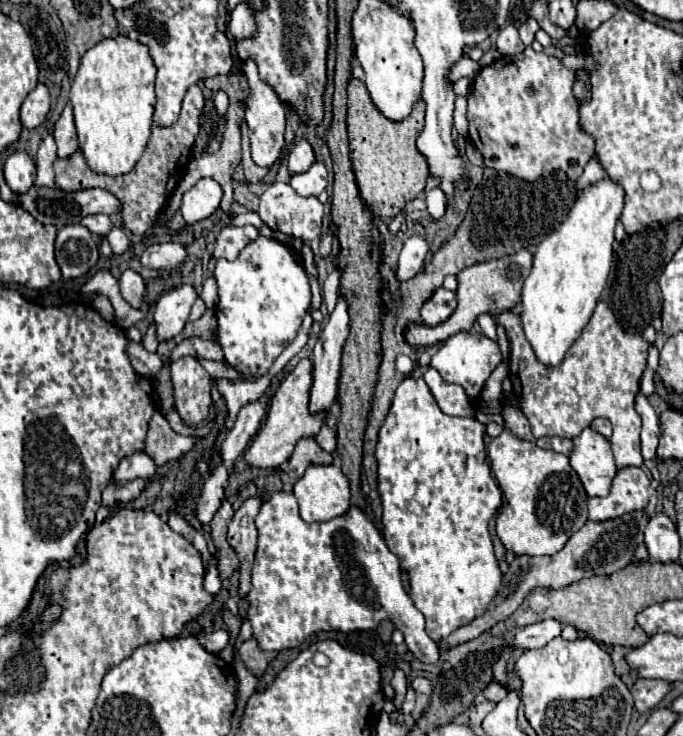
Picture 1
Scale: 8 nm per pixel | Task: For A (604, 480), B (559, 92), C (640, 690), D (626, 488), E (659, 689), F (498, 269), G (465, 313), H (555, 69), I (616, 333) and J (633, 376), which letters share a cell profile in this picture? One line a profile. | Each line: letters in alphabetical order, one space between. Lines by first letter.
A
B H
C E
D
F G
I J

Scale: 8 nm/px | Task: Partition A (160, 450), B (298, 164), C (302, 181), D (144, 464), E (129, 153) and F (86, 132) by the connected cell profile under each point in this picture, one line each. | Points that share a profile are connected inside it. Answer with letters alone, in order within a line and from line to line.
A
B
C
D
E F

